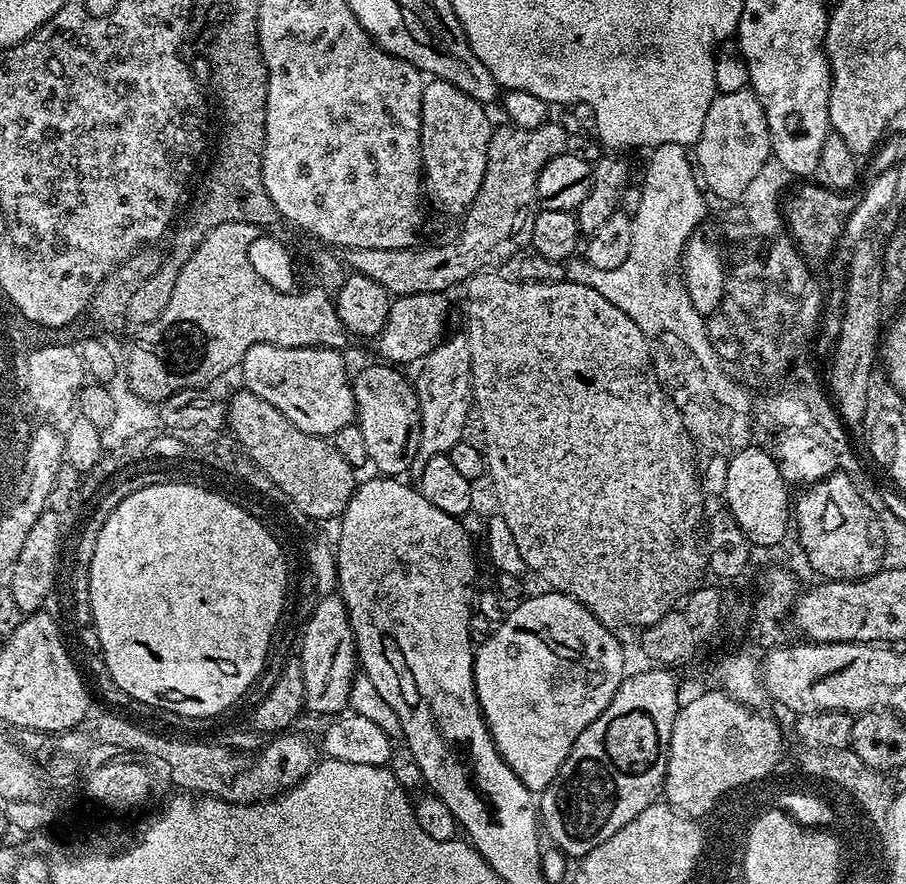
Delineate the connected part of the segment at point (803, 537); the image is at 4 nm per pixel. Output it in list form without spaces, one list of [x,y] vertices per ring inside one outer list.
[[[833,474],[805,492],[797,504],[795,501],[794,525],[813,573],[829,581],[862,580],[879,572],[884,564],[884,531],[851,478]]]

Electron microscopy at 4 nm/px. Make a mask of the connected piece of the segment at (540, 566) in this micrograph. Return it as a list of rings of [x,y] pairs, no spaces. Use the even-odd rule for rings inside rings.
[[[496,270],[476,272],[466,282],[466,289],[468,288],[468,329],[466,329],[466,335],[470,346],[470,366],[472,367],[471,399],[474,401],[474,408],[480,411],[480,428],[484,431],[484,444],[482,443],[484,463],[486,474],[493,480],[494,490],[497,491],[496,506],[498,515],[504,519],[506,526],[510,526],[510,534],[514,534],[514,543],[518,545],[518,554],[522,554],[525,569],[529,573],[531,571],[537,572],[548,583],[545,585],[549,589],[564,592],[567,596],[573,596],[578,603],[586,606],[586,610],[590,610],[590,614],[594,614],[594,618],[598,618],[598,622],[602,622],[606,627],[613,630],[621,630],[620,628],[643,630],[648,628],[677,607],[678,602],[683,601],[703,581],[700,579],[706,576],[706,548],[702,543],[702,525],[706,520],[706,511],[704,512],[706,496],[701,491],[701,473],[698,471],[698,464],[697,468],[695,464],[696,448],[692,445],[693,433],[688,432],[686,425],[683,424],[682,414],[677,410],[667,393],[664,392],[663,386],[656,380],[652,370],[652,352],[650,347],[648,348],[647,339],[649,337],[642,330],[638,330],[638,326],[630,318],[626,318],[626,314],[622,314],[622,310],[618,310],[618,306],[614,306],[614,302],[606,302],[606,298],[602,298],[602,294],[598,294],[598,290],[594,290],[590,286],[567,282],[529,284],[515,278],[509,278],[507,275],[505,275],[506,277],[499,276],[498,273],[499,271]]]

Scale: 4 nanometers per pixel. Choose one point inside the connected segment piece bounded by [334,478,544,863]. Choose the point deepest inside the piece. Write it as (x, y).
(404, 568)

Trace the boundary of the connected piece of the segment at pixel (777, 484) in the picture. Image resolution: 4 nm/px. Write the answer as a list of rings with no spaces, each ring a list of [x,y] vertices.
[[[741,447],[731,453],[722,500],[728,511],[734,514],[738,526],[742,526],[742,530],[753,545],[757,549],[768,547],[771,549],[783,538],[790,525],[789,485],[782,478],[770,453],[763,448],[747,447]]]

